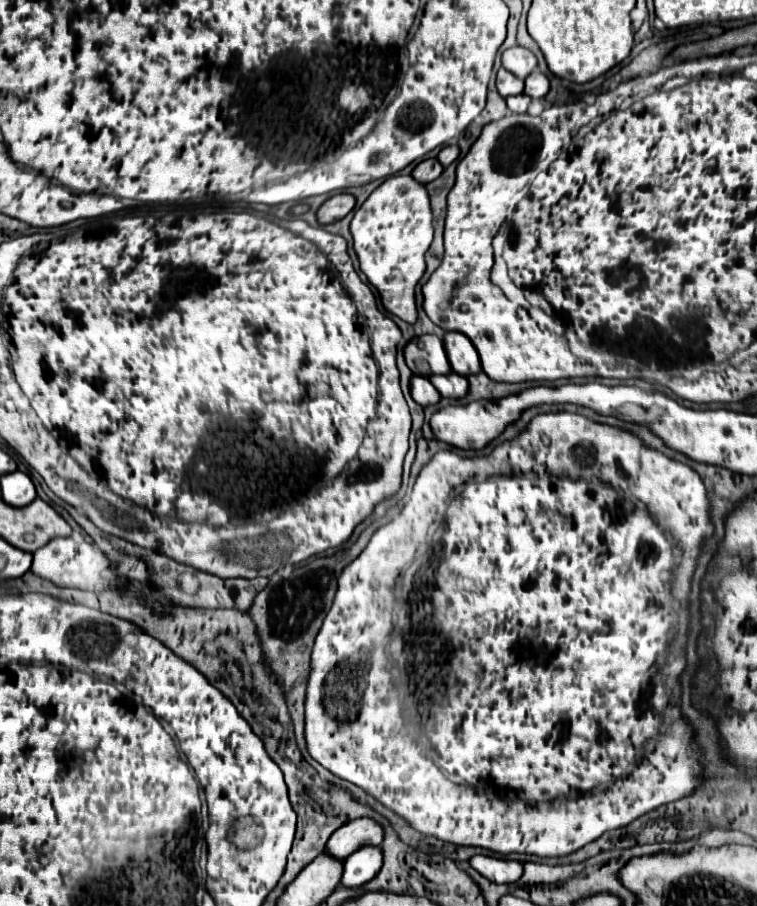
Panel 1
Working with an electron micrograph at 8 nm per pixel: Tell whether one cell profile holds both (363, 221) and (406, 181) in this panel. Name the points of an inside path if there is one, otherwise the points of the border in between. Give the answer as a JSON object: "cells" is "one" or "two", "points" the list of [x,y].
{"cells":"one","points":[[377,220],[378,204]]}

